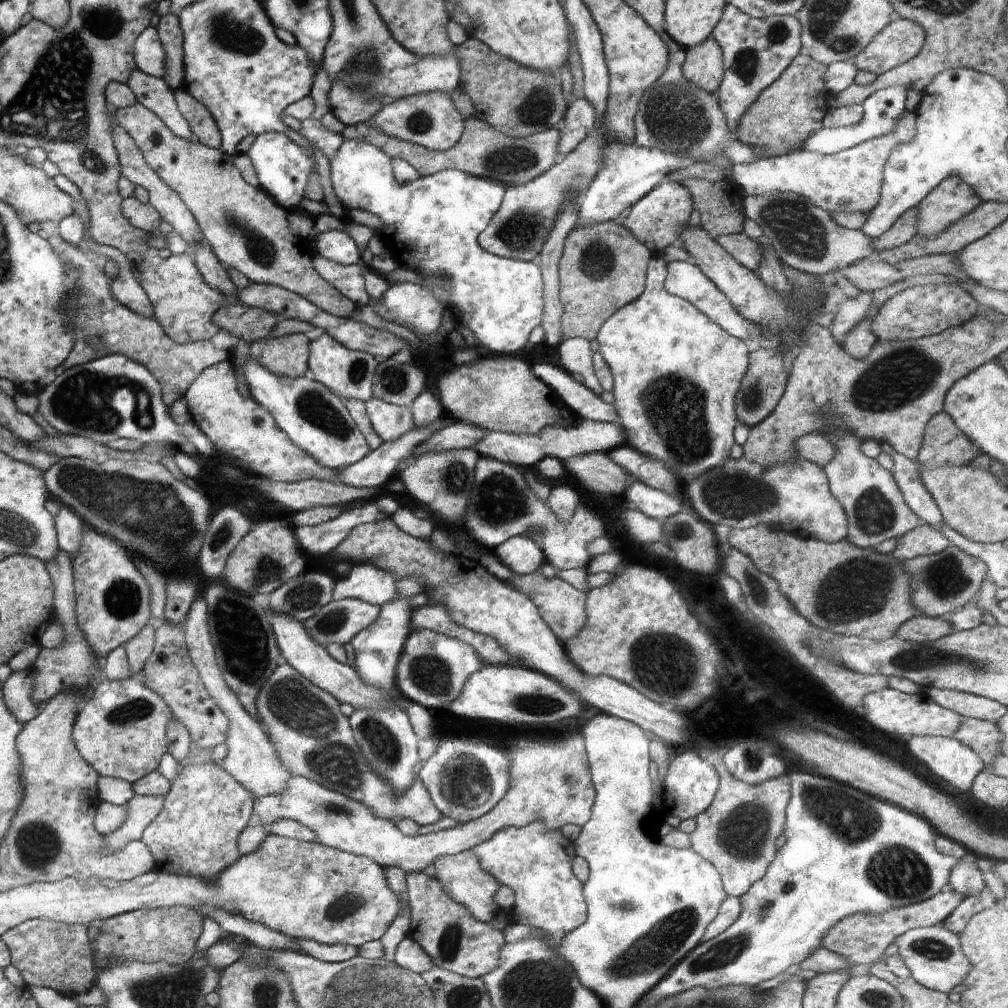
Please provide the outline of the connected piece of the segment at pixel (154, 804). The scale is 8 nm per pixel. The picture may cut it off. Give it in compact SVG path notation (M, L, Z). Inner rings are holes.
M134 794L126 806L128 806L127 820L120 824L118 830L103 836L106 840L106 846L104 846L106 854L118 852L130 842L140 841L143 838L144 829L164 806L164 798Z

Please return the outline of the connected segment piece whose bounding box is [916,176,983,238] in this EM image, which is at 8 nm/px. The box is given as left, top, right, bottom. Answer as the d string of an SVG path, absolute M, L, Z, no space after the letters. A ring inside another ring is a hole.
M946 176L918 208L918 236L934 238L982 204L980 196L958 176Z

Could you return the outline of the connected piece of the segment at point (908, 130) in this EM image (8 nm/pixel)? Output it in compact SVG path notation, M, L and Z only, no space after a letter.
M908 111L898 122L894 132L867 140L836 154L823 155L798 150L785 155L761 158L754 164L735 164L730 166L732 179L743 188L746 195L760 196L760 194L784 192L788 195L806 196L829 214L835 212L868 214L880 202L884 166L890 152L896 146L914 140L915 122L915 113Z

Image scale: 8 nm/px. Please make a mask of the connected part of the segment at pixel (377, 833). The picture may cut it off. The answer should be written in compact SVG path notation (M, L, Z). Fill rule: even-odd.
M580 732L566 734L564 738L552 742L518 738L512 740L512 744L504 748L503 753L510 762L510 788L503 799L484 816L437 832L404 836L394 822L376 816L366 804L300 776L288 780L284 794L256 798L253 811L265 828L282 818L290 818L308 826L320 844L366 856L381 867L398 866L404 872L420 872L440 856L454 855L474 848L508 826L522 828L536 820L542 820L548 830L560 830L564 824L582 827L590 820L595 787L590 776L584 738Z

